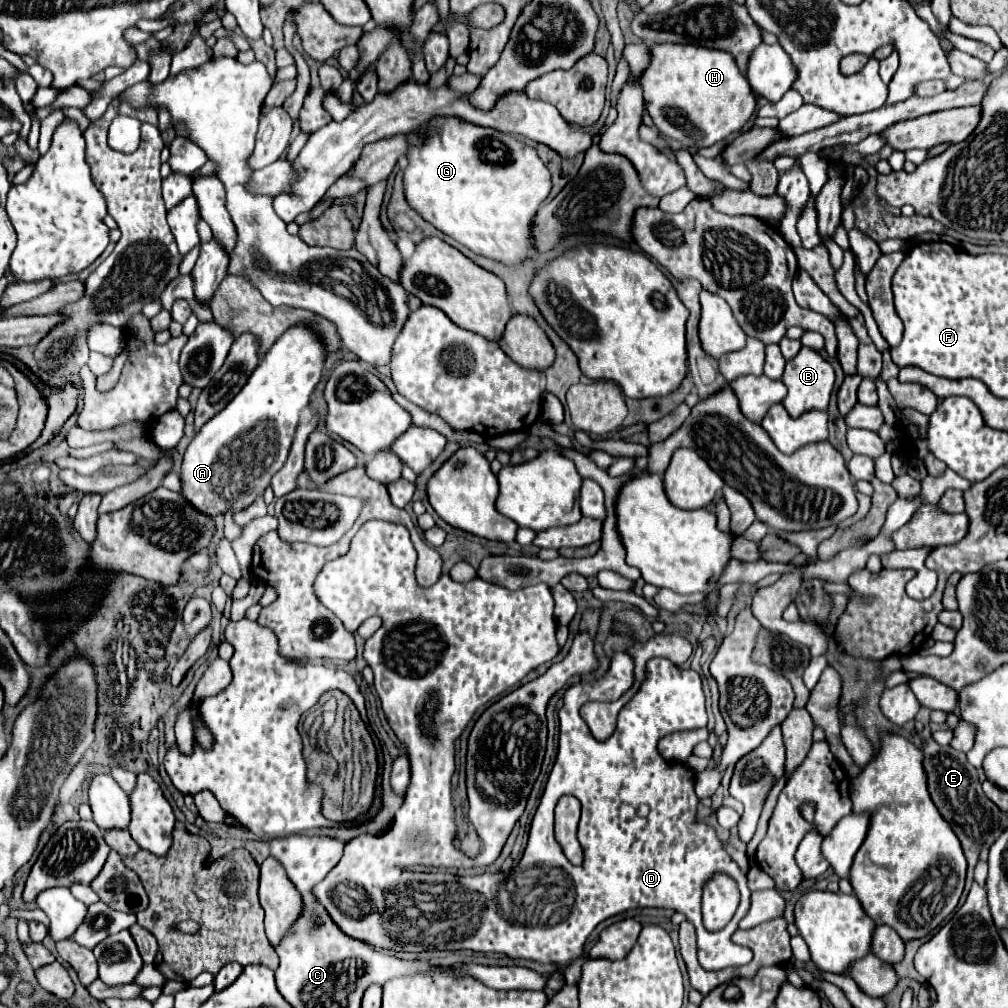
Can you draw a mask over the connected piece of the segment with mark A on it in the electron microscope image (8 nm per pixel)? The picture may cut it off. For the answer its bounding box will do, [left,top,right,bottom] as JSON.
[180,325,326,519]

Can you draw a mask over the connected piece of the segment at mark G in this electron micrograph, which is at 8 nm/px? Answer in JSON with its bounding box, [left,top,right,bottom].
[404,117,552,267]

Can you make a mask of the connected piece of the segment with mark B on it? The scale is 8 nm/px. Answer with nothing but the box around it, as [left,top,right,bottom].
[782,347,834,417]

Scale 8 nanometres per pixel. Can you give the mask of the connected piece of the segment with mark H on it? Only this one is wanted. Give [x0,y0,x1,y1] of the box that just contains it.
[640,43,754,147]

